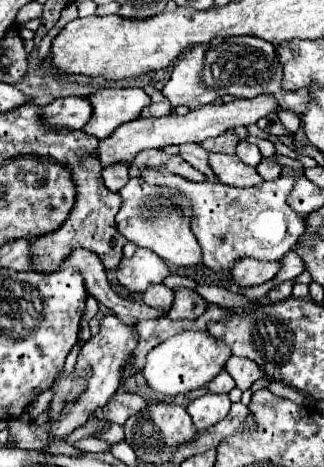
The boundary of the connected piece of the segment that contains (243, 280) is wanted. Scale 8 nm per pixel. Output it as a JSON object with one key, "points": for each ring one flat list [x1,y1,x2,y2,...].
{"points":[[245,258,235,264,233,268,233,280,241,286,259,286,277,276,281,268,281,262,259,262]]}

